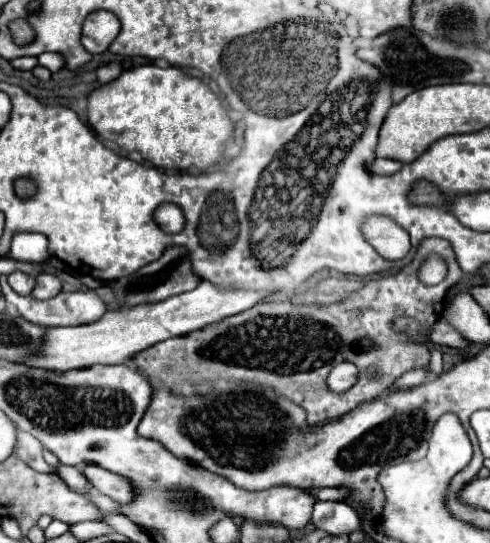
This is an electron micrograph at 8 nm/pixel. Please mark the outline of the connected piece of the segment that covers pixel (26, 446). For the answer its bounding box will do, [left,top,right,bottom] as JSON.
[16,432,58,472]

